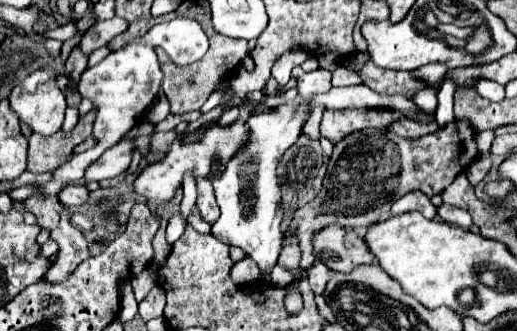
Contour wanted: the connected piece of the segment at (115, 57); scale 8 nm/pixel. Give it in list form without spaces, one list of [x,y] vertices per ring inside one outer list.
[[[150,33],[130,41],[126,47],[110,53],[106,59],[102,59],[96,67],[88,67],[78,83],[78,89],[82,97],[88,97],[96,111],[96,119],[92,125],[92,135],[96,137],[96,145],[82,155],[76,155],[66,163],[66,167],[60,167],[60,171],[54,173],[54,181],[42,187],[44,193],[56,195],[66,181],[76,181],[84,177],[84,171],[110,147],[114,147],[132,127],[136,127],[142,121],[144,109],[156,99],[160,91],[160,81],[162,81],[162,71],[158,65],[158,57],[154,51],[154,45],[148,39]]]

